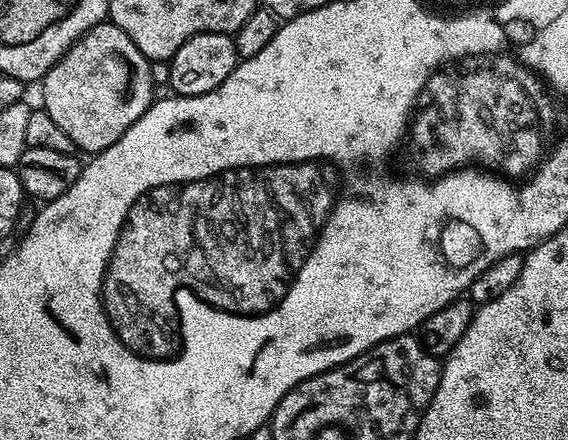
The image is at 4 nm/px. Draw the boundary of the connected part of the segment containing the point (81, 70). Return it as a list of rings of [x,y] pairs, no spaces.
[[[111,22],[98,24],[44,76],[40,86],[43,109],[81,153],[96,155],[112,146],[154,102],[152,68],[125,31]]]

